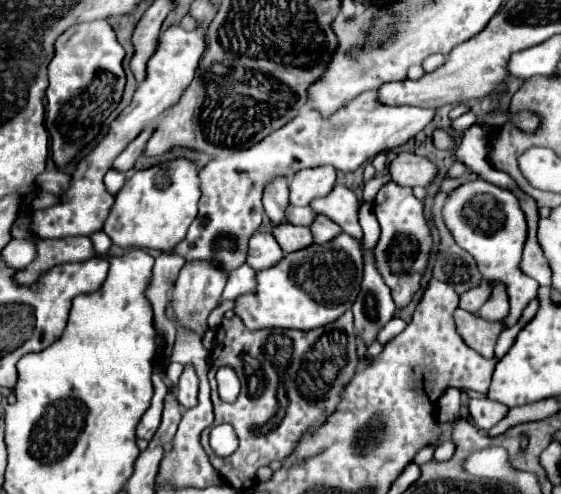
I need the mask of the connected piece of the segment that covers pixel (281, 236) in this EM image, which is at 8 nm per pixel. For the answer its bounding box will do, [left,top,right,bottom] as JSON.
[272,225,314,253]

